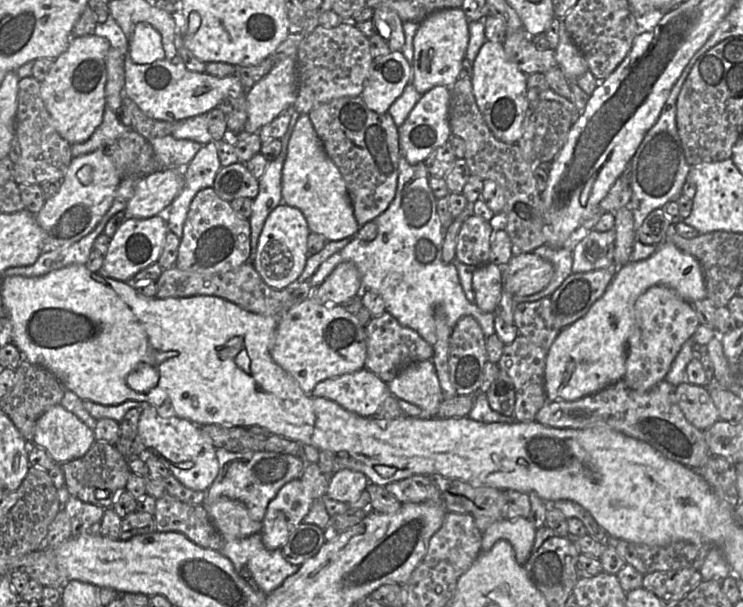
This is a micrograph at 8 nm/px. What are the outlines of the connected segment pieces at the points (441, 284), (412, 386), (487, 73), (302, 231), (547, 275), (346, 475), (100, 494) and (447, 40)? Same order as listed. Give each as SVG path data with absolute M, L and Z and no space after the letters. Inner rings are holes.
M400 150L399 175L398 175L396 194L393 201L390 203L389 207L374 220L378 229L378 234L376 238L372 241L366 242L357 237L353 237L353 239L343 249L336 252L335 254L330 256L327 260L325 260L308 281L312 287L318 287L330 275L330 273L334 270L334 268L338 264L342 262L352 262L355 264L355 266L357 267L360 273L361 283L363 287L362 290L369 289L378 293L385 302L386 311L390 313L401 325L409 327L415 330L416 332L418 332L420 336L424 338L428 343L433 345L436 341L436 324L435 324L436 309L441 310L444 313L446 324L451 331L461 317L469 315L469 316L472 316L478 322L478 324L480 325L483 331L484 336L488 337L490 335L495 334L494 319L496 316L494 313L488 313L488 312L482 311L475 304L475 293L472 287L472 277L473 277L473 272L475 270L475 267L467 265L463 262L460 262L456 258L453 261L453 263L446 263L442 259L442 250L443 250L446 231L445 229L443 229L439 215L437 213L437 198L434 196L429 186L429 182L428 182L429 177L430 175L428 173L427 166L425 165L424 162L420 162L417 164L410 164L406 160L406 158L401 154L401 150Z
M432 360L411 363L400 371L387 385L395 398L417 405L425 412L426 417L437 417L439 405L445 399Z
M489 40L482 45L472 67L473 93L488 128L498 140L516 144L523 133L523 121L529 108L527 75L507 56L504 44Z
M282 202L271 211L259 236L253 261L255 269L268 286L283 290L298 279L308 258L307 238L310 233L307 220L298 208Z
M533 252L515 253L503 268L503 289L518 296L538 293L550 283L553 264Z
M347 468L340 469L329 480L326 498L349 504L366 491L368 484L365 474Z
M95 442L81 458L61 465L64 474L65 488L71 497L103 508L111 508L115 499L125 491L131 475L129 460L114 445Z
M461 8L442 9L424 19L413 40L413 79L416 90L424 94L438 85L452 86L462 69L469 43L469 21Z

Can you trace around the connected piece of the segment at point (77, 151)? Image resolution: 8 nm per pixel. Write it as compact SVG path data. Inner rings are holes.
M106 106L103 121L91 137L86 142L71 146L72 156L75 158L101 148L106 148L129 131L134 130L131 127L123 125L118 120L116 114Z

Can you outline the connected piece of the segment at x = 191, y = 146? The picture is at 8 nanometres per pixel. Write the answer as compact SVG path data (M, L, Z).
M171 135L152 138L149 142L160 169L185 168L203 146L198 142L176 139Z

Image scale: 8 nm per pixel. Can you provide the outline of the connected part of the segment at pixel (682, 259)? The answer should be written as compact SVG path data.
M671 242L659 245L656 252L644 260L619 267L604 294L583 317L562 329L548 350L545 369L548 401L574 401L622 380L626 372L628 338L634 326L634 305L638 297L653 285L670 287L689 303L707 298L704 275L699 262Z

